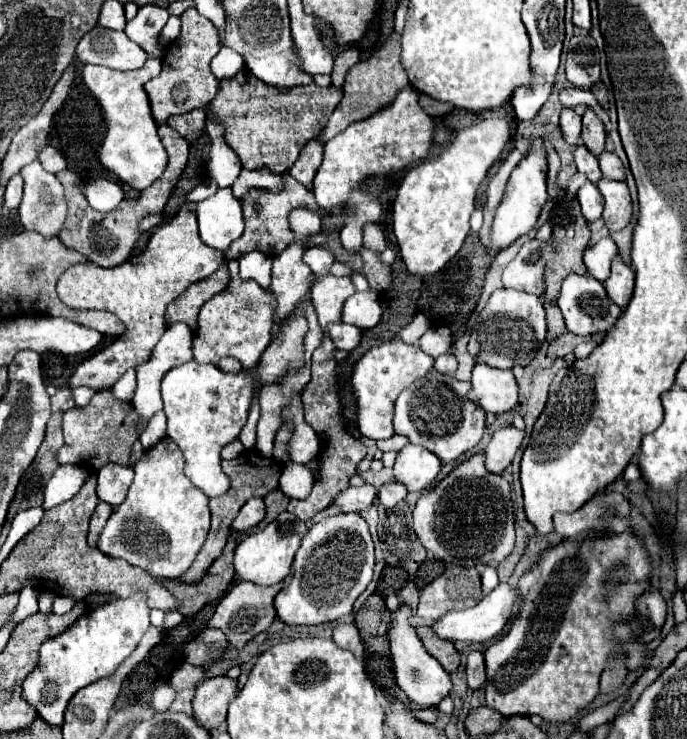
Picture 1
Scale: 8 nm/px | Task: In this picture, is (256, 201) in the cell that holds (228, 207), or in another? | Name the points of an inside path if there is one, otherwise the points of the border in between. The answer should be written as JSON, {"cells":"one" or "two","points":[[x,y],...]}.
{"cells":"two","points":[[223,252],[227,251],[229,246],[237,238],[240,238],[244,232],[240,199]]}

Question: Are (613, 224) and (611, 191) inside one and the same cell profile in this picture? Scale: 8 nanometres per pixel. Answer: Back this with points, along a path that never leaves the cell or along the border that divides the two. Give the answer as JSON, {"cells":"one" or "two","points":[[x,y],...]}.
{"cells":"one","points":[[619,195]]}

